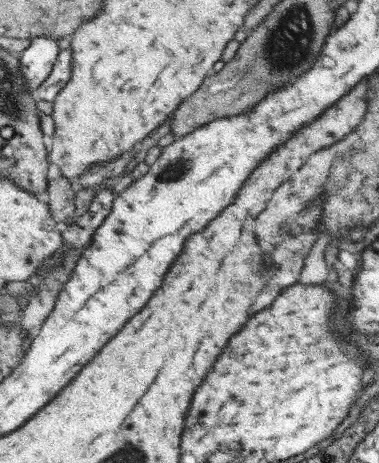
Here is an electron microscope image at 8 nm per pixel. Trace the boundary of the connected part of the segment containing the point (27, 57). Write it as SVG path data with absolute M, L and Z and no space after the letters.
M35 39L33 45L20 54L22 72L30 91L36 91L51 75L61 55L57 39Z

